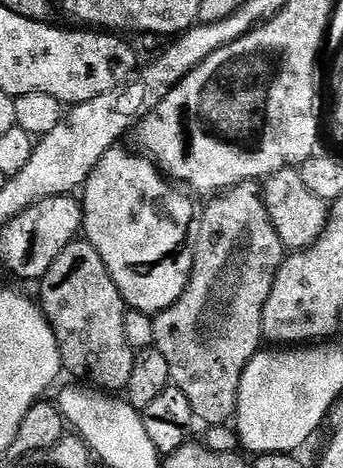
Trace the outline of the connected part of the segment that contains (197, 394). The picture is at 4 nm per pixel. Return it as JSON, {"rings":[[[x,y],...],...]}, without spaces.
{"rings":[[[257,182],[242,183],[238,187],[232,187],[228,191],[223,191],[211,198],[206,208],[201,208],[200,222],[196,227],[196,234],[192,239],[194,248],[194,268],[190,274],[188,285],[184,289],[184,293],[174,302],[168,309],[161,311],[159,315],[154,316],[154,347],[164,355],[168,361],[168,369],[170,370],[170,382],[173,386],[179,387],[182,392],[187,395],[188,402],[191,403],[194,410],[195,420],[211,423],[212,426],[218,427],[221,423],[226,423],[235,418],[238,409],[238,394],[240,393],[240,381],[244,377],[244,369],[252,361],[252,357],[258,354],[263,346],[262,337],[262,314],[264,313],[264,303],[268,301],[268,295],[272,293],[272,285],[278,270],[282,267],[284,258],[284,248],[280,237],[276,233],[276,229],[270,220],[270,214],[266,208],[266,200],[263,192],[260,190]]]}

